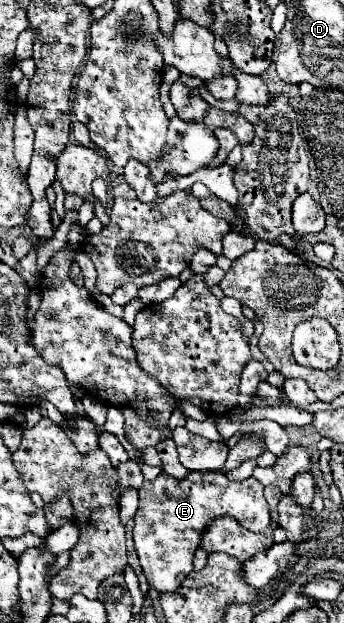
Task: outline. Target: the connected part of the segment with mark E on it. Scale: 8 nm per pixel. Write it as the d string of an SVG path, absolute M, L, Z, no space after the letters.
M161 472L153 482L145 482L139 490L139 508L133 518L133 540L149 586L159 594L177 592L183 578L193 570L193 554L209 520L221 514L231 514L251 532L265 532L271 524L271 514L263 488L253 476L231 482L221 472L193 472L181 482Z

